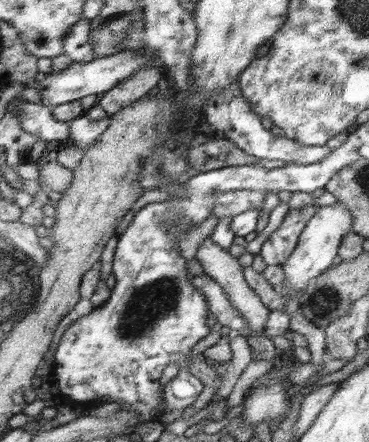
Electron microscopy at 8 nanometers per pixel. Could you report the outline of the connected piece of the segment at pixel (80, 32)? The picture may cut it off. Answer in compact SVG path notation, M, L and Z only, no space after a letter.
M83 17L67 32L63 40L64 54L74 63L87 63L96 59L89 41L90 21Z

